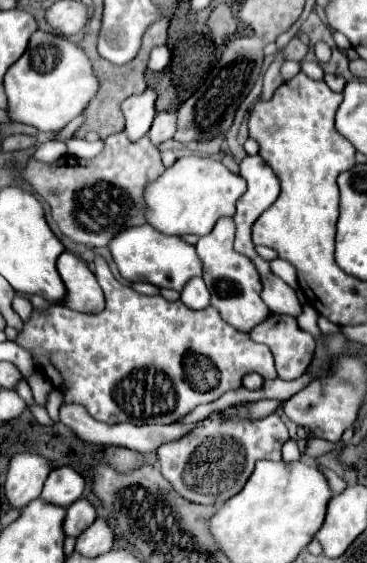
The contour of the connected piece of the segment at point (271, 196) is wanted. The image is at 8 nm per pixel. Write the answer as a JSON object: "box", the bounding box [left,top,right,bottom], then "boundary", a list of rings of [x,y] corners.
{"box":[233,156,279,276],"boundary":[[[245,156],[245,158],[241,160],[241,164],[239,164],[239,176],[245,178],[245,182],[247,182],[247,192],[237,200],[237,212],[235,212],[235,216],[233,216],[235,226],[237,226],[237,236],[235,236],[235,246],[233,246],[233,248],[235,248],[239,254],[245,254],[245,256],[257,266],[257,270],[259,270],[261,276],[273,276],[271,270],[269,270],[269,262],[263,260],[263,258],[255,252],[255,244],[251,242],[251,228],[253,228],[255,220],[261,216],[261,212],[265,212],[265,210],[275,202],[275,198],[279,196],[279,180],[277,180],[277,176],[273,174],[273,170],[261,160],[261,156]]]}

